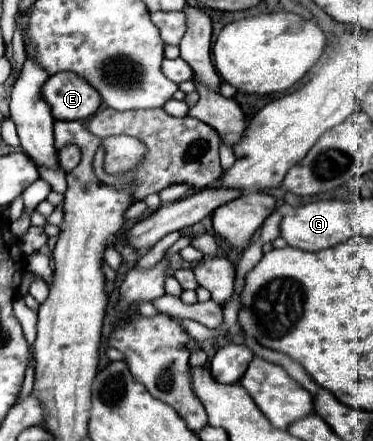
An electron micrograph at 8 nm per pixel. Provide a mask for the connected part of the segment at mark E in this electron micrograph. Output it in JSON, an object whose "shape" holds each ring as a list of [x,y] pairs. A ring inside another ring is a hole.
{"shape":[[[73,72],[49,76],[43,86],[43,98],[51,106],[55,120],[87,120],[101,106],[99,92]]]}

